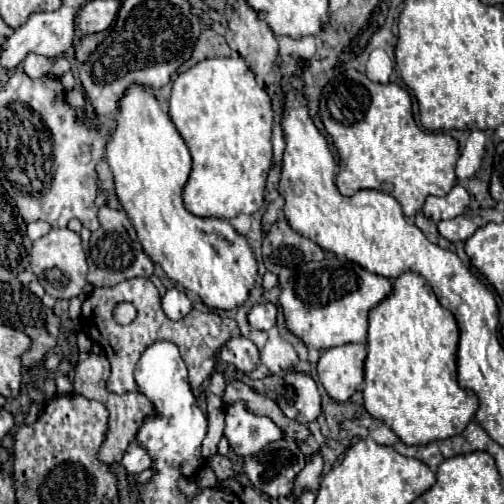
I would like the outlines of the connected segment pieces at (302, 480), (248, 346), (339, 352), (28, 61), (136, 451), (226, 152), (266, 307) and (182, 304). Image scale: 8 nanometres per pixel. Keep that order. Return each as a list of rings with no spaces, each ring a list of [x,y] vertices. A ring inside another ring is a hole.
[[[316,454],[310,462],[306,462],[304,470],[298,474],[296,484],[294,484],[294,496],[300,496],[302,488],[316,490],[318,480],[320,480],[320,472],[322,472],[322,458],[320,458],[320,454]]]
[[[238,336],[228,340],[220,350],[220,360],[226,364],[232,364],[240,372],[250,372],[258,364],[258,350],[252,344],[252,340]]]
[[[344,344],[328,348],[318,360],[318,380],[338,402],[346,402],[364,382],[364,344]]]
[[[28,54],[22,62],[22,70],[30,76],[30,78],[40,78],[40,76],[46,76],[52,68],[52,60],[50,58],[44,58],[40,54]]]
[[[132,442],[128,446],[128,450],[124,452],[120,466],[130,474],[140,474],[140,472],[152,468],[152,456],[148,454],[148,450],[144,450],[140,446],[140,442]]]
[[[242,58],[202,60],[182,72],[172,86],[170,118],[192,154],[192,174],[184,186],[186,210],[202,218],[232,220],[238,214],[254,214],[264,202],[266,176],[272,166],[272,100],[254,80],[254,74]]]
[[[270,302],[256,304],[248,314],[248,322],[256,330],[270,330],[276,324],[276,306]]]
[[[172,288],[162,298],[162,310],[164,310],[164,314],[170,320],[180,320],[180,318],[184,318],[192,310],[192,302],[188,300],[184,290]]]

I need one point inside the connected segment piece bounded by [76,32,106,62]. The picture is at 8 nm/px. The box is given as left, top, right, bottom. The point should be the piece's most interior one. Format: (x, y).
(87, 45)

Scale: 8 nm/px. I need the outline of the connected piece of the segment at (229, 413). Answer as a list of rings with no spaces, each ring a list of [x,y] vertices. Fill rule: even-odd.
[[[232,404],[226,408],[226,430],[224,436],[230,448],[238,456],[258,454],[266,444],[280,440],[282,430],[266,416],[252,416],[242,404]]]

